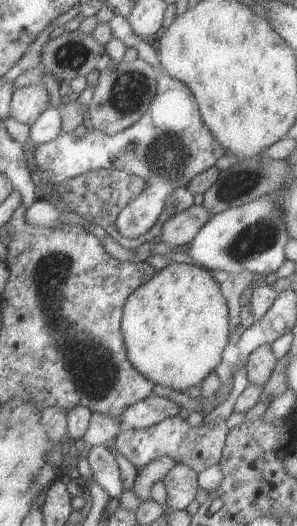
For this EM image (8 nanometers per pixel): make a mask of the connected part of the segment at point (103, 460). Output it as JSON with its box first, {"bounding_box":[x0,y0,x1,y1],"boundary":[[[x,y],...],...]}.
{"bounding_box":[84,445,123,498],"boundary":[[[97,445],[84,451],[96,481],[111,498],[121,498],[123,494],[123,478],[119,470],[119,462],[112,452],[112,445]]]}

